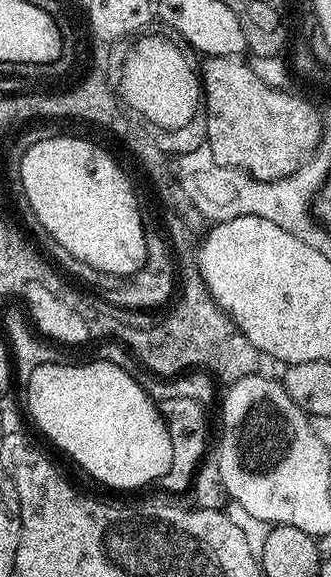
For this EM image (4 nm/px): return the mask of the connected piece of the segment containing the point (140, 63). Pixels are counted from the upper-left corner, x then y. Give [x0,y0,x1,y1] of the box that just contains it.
[124,32,202,130]

